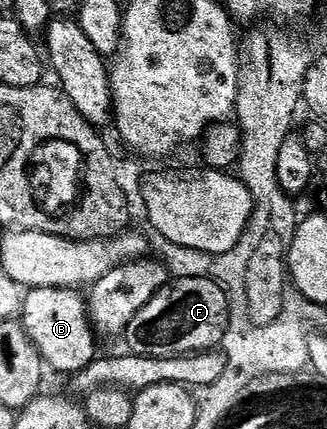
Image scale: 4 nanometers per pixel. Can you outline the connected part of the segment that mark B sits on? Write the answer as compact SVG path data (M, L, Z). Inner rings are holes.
M35 289L22 301L21 323L44 363L64 376L85 368L97 356L96 335L90 322L86 299L76 289Z

